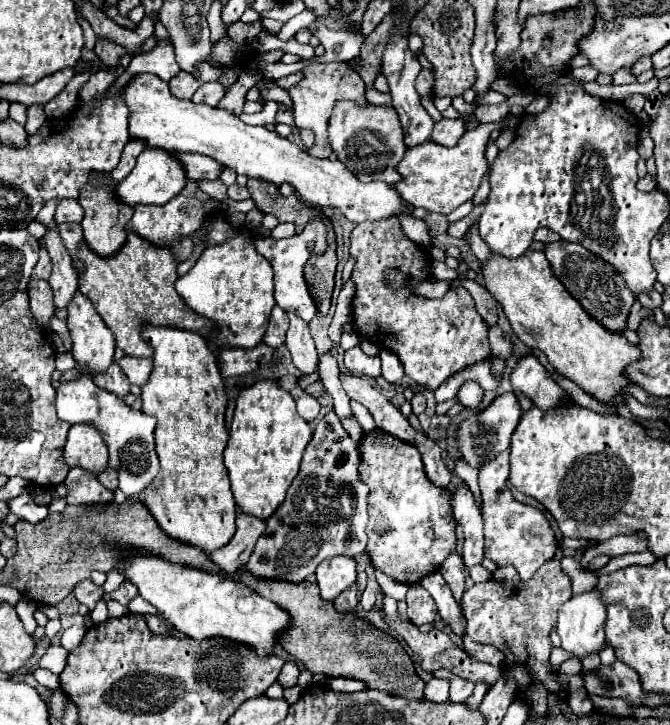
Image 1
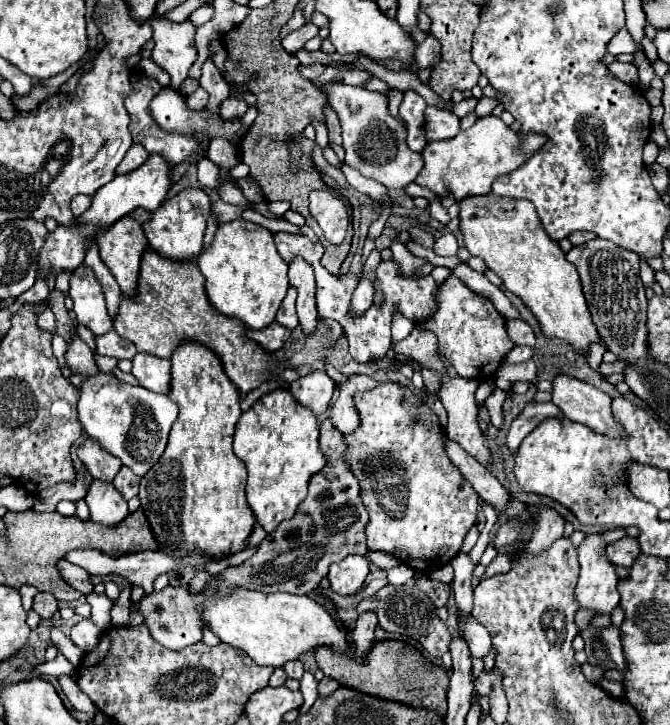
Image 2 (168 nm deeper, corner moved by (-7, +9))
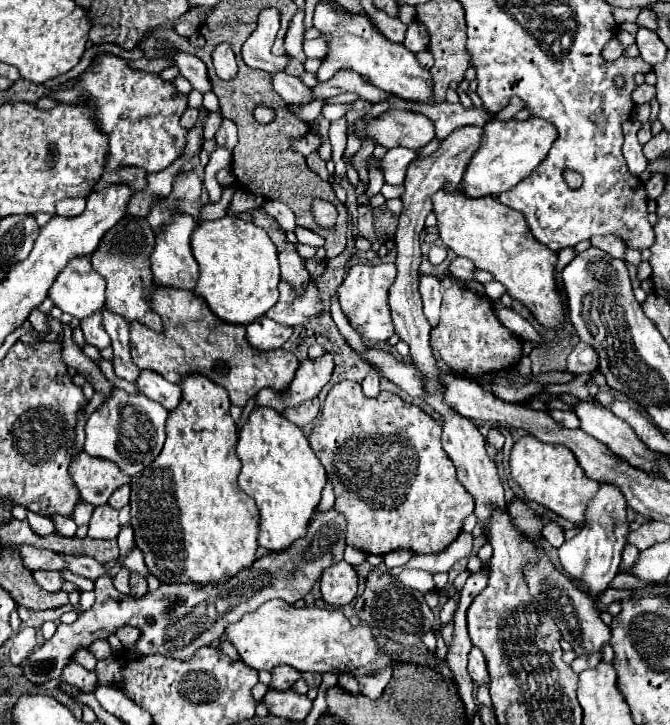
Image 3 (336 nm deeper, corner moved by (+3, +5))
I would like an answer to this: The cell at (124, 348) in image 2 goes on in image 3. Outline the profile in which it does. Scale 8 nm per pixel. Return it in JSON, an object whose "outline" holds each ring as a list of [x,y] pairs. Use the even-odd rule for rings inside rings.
{"outline":[[[101,310],[95,312],[93,316],[81,320],[81,330],[85,334],[87,344],[95,346],[97,350],[105,350],[105,348],[111,346],[111,340],[109,340],[109,336],[103,330],[103,324],[101,324]]]}

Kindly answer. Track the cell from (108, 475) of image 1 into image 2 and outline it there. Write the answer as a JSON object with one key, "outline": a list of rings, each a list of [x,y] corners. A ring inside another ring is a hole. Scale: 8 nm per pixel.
{"outline":[[[123,466],[119,470],[119,474],[115,476],[115,480],[113,480],[113,486],[121,492],[121,496],[125,500],[131,500],[139,492],[139,478],[127,466]]]}

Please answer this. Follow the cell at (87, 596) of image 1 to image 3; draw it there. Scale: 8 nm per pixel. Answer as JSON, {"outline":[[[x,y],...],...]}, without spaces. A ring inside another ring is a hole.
{"outline":[[[37,570],[37,572],[33,572],[33,576],[35,576],[35,582],[37,582],[43,590],[47,590],[47,592],[59,592],[61,586],[63,586],[63,582],[65,582],[61,572]]]}

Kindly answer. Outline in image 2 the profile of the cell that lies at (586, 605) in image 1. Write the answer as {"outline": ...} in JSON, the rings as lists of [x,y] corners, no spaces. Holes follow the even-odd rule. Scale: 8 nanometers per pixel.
{"outline":[[[595,532],[595,534],[585,536],[585,540],[577,548],[581,574],[579,574],[579,582],[575,588],[575,596],[583,608],[591,608],[597,614],[611,614],[613,608],[619,604],[619,592],[617,592],[619,576],[615,572],[615,564],[607,556],[607,546],[609,546],[609,542],[603,540],[603,536],[599,532]]]}

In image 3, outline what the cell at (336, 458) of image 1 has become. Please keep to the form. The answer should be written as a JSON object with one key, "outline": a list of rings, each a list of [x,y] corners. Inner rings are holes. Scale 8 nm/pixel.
{"outline":[[[317,508],[315,514],[313,514],[313,520],[309,520],[307,534],[301,540],[297,540],[295,544],[291,544],[289,548],[285,548],[281,552],[269,552],[267,556],[257,558],[255,564],[251,564],[251,568],[245,568],[245,572],[239,572],[237,576],[233,576],[233,578],[229,578],[227,582],[221,582],[221,584],[161,584],[155,592],[149,592],[141,598],[133,598],[133,596],[117,592],[113,582],[109,580],[109,576],[101,576],[95,582],[95,594],[97,594],[95,604],[89,610],[81,612],[79,618],[73,624],[59,624],[53,638],[47,640],[41,648],[37,648],[27,658],[27,662],[23,664],[23,674],[35,684],[45,684],[49,680],[59,680],[61,670],[65,668],[67,660],[71,658],[71,654],[77,648],[89,646],[95,640],[107,640],[121,626],[135,626],[137,630],[141,630],[141,636],[139,636],[137,644],[131,650],[133,656],[135,654],[163,654],[163,656],[187,660],[195,654],[197,648],[209,646],[211,642],[219,640],[223,636],[225,626],[229,626],[231,622],[237,622],[245,612],[255,610],[263,602],[273,600],[273,598],[281,598],[287,604],[295,604],[297,600],[305,598],[309,594],[311,586],[319,580],[321,572],[327,566],[337,564],[339,560],[343,560],[345,528],[347,528],[347,524],[345,524],[345,516],[341,516],[341,512],[337,512],[335,508],[331,508],[327,512],[321,512]]]}

